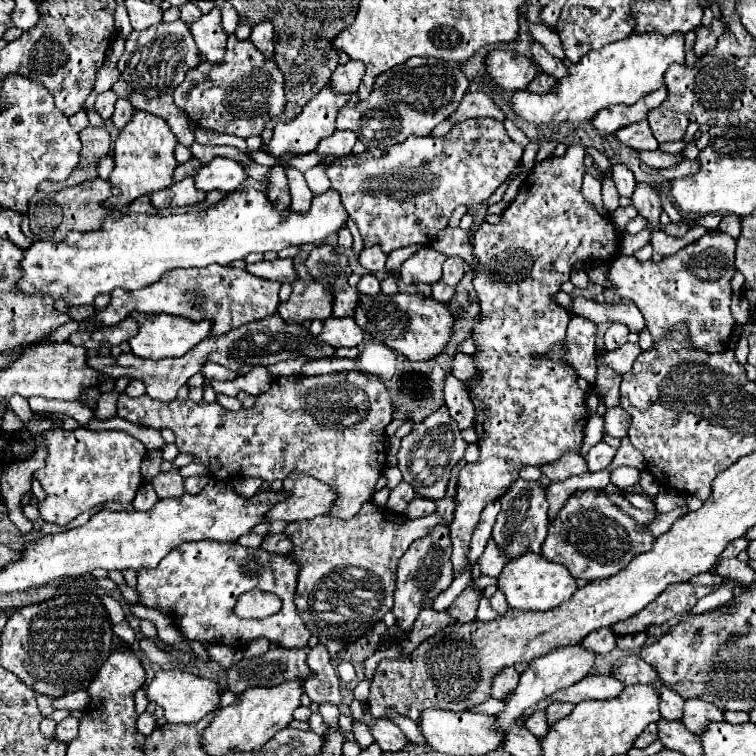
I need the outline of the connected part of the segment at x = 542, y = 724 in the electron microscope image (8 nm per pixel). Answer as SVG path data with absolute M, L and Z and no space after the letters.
M534 712L534 716L530 716L524 724L534 736L538 736L538 740L542 740L548 734L548 724L546 724L546 712Z

